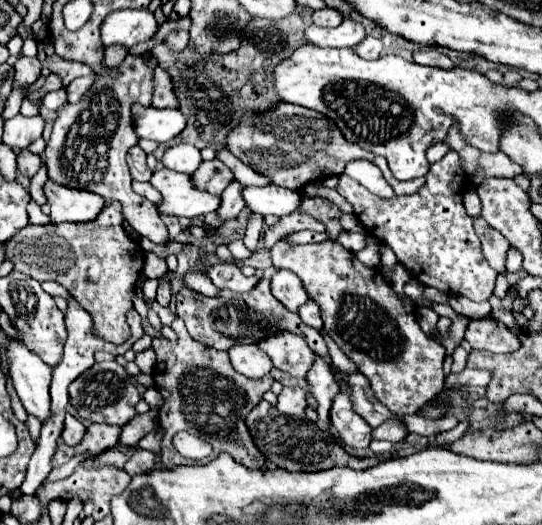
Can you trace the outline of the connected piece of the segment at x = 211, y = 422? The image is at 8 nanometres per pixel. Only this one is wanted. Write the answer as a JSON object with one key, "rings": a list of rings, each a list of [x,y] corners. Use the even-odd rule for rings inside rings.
{"rings":[[[180,318],[172,324],[174,332],[178,334],[176,342],[166,338],[154,338],[152,348],[156,352],[156,368],[154,368],[154,384],[160,388],[164,398],[162,408],[158,410],[158,424],[164,430],[162,436],[162,464],[166,468],[176,468],[180,464],[208,464],[220,452],[230,454],[236,462],[244,464],[246,468],[262,468],[266,458],[260,454],[252,436],[246,428],[246,414],[262,400],[264,392],[272,386],[272,376],[264,376],[260,380],[252,380],[236,372],[230,364],[228,352],[212,350],[204,344],[198,344],[188,336],[188,330]],[[180,430],[186,430],[214,446],[212,456],[194,462],[182,458],[176,448],[172,446],[172,436]]]}

